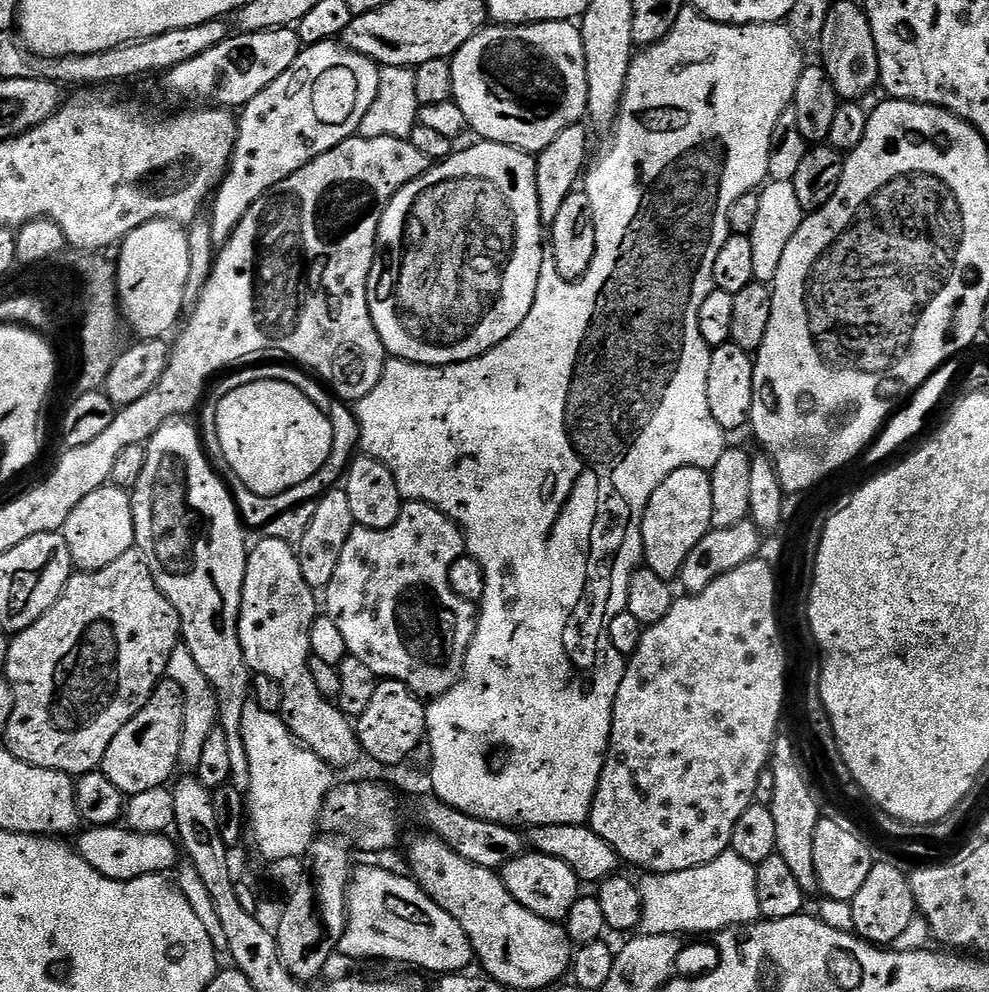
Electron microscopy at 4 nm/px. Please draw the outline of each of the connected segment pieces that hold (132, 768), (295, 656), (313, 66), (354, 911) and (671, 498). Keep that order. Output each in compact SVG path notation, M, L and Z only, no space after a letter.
M165 678L152 691L144 709L114 734L114 742L110 742L104 755L104 776L128 798L142 794L142 790L165 787L167 780L177 775L183 729L184 691L178 682Z
M265 538L260 542L251 545L242 586L240 645L244 661L255 675L274 678L282 686L279 715L297 741L340 770L361 759L362 749L353 721L326 699L310 674L308 635L318 615L317 593L302 578L300 557L291 543Z
M340 42L307 45L294 58L290 70L286 70L262 94L244 105L238 116L236 129L236 145L232 151L232 162L228 165L228 174L220 182L210 200L210 219L212 222L212 240L218 246L229 240L242 218L278 182L290 178L302 166L314 162L322 154L334 150L344 140L357 135L362 118L366 118L366 110L374 106L374 98L378 98L378 78L380 68L370 58L344 47Z
M368 864L365 868L357 867L352 874L352 880L348 884L348 925L344 931L342 941L342 952L345 952L352 960L393 960L396 964L413 964L416 968L425 968L428 972L436 972L435 974L460 974L474 964L474 953L472 943L466 934L466 930L462 930L462 926L458 926L458 922L446 910L442 910L442 906L438 906L429 896L420 889L419 884L412 879L411 875L403 874L399 876L396 872L391 872L388 868L375 868L374 865Z
M683 468L674 470L650 498L646 514L642 518L642 542L644 543L643 563L658 578L672 582L679 577L690 550L702 542L702 538L712 531L714 514L714 494L712 478L705 469Z

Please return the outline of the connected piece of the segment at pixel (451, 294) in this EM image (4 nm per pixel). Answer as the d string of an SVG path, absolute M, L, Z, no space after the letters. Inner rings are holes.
M475 142L469 148L453 151L447 160L439 161L435 166L429 167L426 174L422 174L414 182L410 182L402 190L398 190L398 194L394 194L394 198L390 202L390 206L386 206L386 210L382 214L382 222L378 226L378 234L376 235L376 260L372 263L372 273L368 279L368 305L370 306L370 314L374 326L378 330L378 334L384 343L385 353L391 354L397 360L408 360L411 364L435 364L443 366L446 364L461 364L467 360L473 360L479 356L484 356L491 348L497 348L506 338L510 338L510 334L514 334L514 330L518 330L518 326L522 326L522 322L526 318L526 314L530 314L530 310L534 306L534 294L538 290L538 278L542 270L542 262L546 255L546 248L540 243L545 243L546 236L542 231L540 223L540 211L538 210L538 182L536 181L536 161L531 155L517 148L511 148L505 144L494 144L491 142Z

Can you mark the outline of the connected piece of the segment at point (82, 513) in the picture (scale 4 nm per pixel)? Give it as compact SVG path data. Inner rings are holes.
M105 486L94 490L94 494L86 494L86 498L70 510L70 518L66 518L62 531L66 546L70 546L70 558L79 571L97 572L110 566L110 562L122 558L136 542L131 495L115 486Z

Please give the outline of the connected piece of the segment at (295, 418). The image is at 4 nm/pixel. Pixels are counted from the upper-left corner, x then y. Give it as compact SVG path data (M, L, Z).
M285 381L251 382L249 385L241 386L238 390L226 394L226 396L220 398L215 405L217 408L217 434L222 444L222 454L230 466L230 470L234 470L237 481L239 481L241 485L245 484L245 486L253 492L253 497L263 498L266 496L277 496L283 492L288 492L294 486L302 486L302 482L316 479L316 475L333 459L332 424L328 421L328 419L330 419L329 413L318 410L318 406L314 406L314 402L311 398L306 394L302 394L294 385L287 384Z

